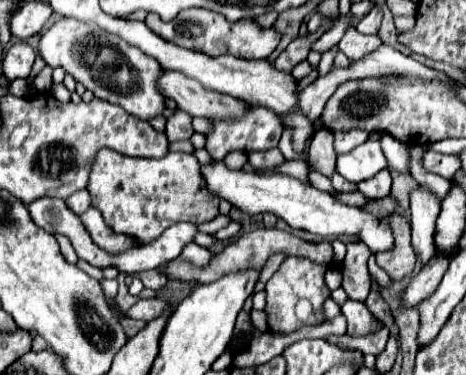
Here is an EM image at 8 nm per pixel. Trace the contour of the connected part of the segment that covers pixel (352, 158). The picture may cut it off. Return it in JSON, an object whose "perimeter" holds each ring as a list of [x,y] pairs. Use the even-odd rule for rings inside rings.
{"perimeter":[[[365,141],[353,151],[337,155],[337,171],[351,183],[371,179],[383,167],[387,167],[387,159],[379,141]]]}

